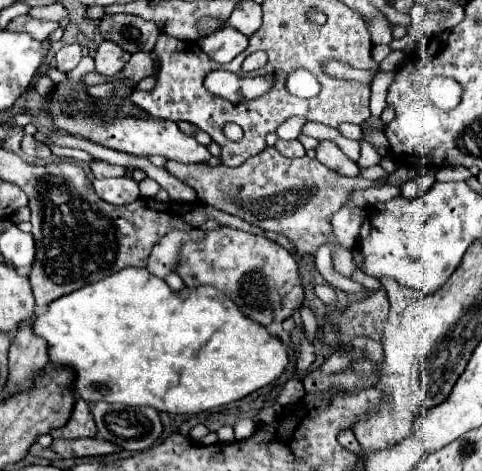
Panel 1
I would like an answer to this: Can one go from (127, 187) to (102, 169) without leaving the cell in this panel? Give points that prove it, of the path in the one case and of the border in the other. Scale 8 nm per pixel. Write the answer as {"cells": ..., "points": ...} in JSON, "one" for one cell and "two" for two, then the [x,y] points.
{"cells":"two","points":[[92,178],[101,179],[108,177],[123,177],[130,175]]}

